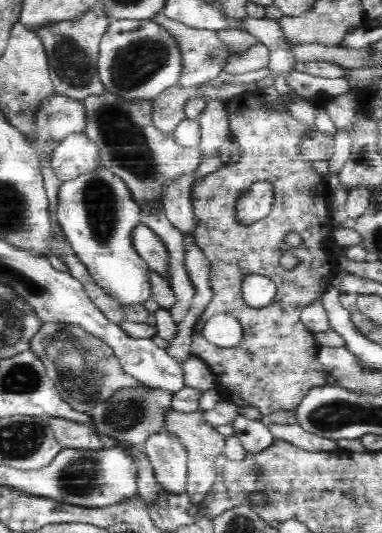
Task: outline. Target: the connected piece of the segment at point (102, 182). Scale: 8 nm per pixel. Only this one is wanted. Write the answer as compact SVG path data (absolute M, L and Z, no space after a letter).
M103 166L98 170L85 172L74 180L63 181L58 194L58 221L63 226L67 240L89 270L92 280L120 307L142 304L152 295L152 270L144 257L136 251L133 238L133 233L143 227L142 212L143 208L132 196L126 182Z

